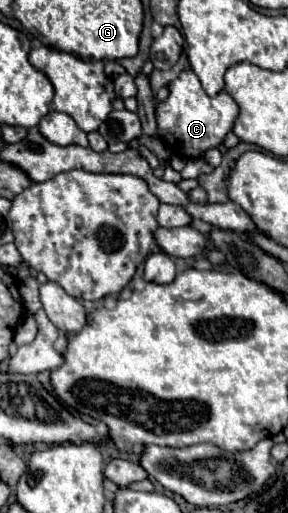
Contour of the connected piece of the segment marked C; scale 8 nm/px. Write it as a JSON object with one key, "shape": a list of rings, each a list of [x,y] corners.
{"shape":[[[182,70],[178,78],[170,82],[170,96],[164,102],[156,104],[158,136],[174,154],[186,160],[202,158],[208,148],[220,146],[224,136],[232,130],[236,118],[238,104],[232,100],[232,96],[226,92],[208,96],[192,70]]]}

